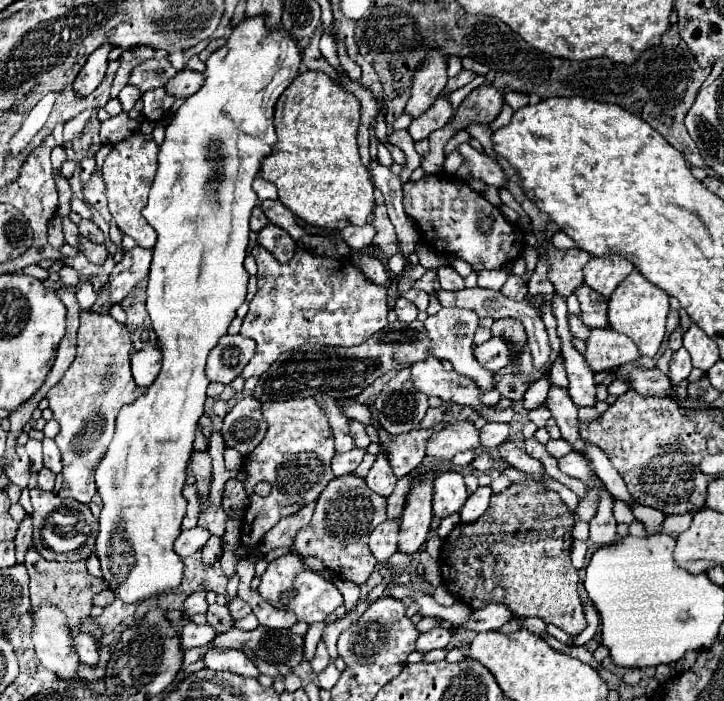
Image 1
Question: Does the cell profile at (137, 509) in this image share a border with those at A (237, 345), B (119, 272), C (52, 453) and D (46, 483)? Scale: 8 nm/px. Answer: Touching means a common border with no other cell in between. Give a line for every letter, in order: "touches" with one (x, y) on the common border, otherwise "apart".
A: touches (208, 357)
B: touches (150, 263)
C: apart
D: apart

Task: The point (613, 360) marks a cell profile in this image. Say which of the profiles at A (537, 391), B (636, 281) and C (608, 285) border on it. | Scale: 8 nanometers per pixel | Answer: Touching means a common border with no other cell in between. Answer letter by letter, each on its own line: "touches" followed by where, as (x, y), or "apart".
A: apart
B: touches (627, 336)
C: apart

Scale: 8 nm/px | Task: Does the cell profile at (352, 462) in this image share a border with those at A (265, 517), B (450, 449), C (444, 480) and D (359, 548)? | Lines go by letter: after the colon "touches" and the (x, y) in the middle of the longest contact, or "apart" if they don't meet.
A: touches (330, 465)
B: apart
C: apart
D: touches (344, 475)

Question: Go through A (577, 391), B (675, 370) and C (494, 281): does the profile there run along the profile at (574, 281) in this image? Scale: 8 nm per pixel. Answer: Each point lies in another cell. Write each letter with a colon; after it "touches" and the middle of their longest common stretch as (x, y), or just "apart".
A: touches (561, 296)
B: apart
C: apart

